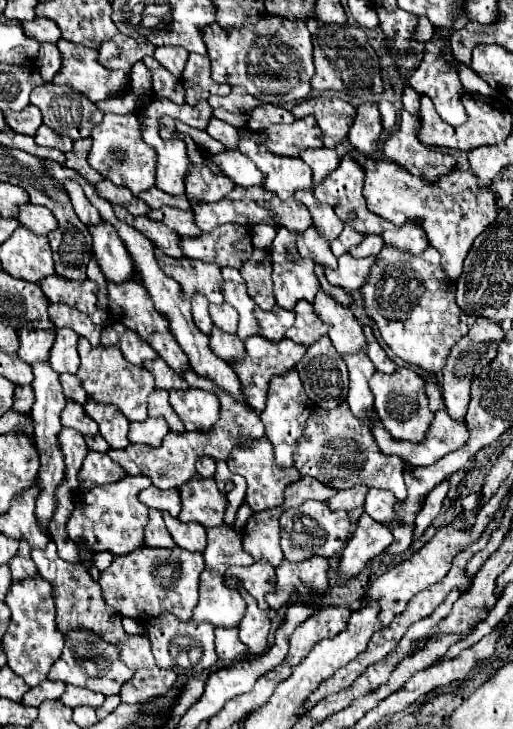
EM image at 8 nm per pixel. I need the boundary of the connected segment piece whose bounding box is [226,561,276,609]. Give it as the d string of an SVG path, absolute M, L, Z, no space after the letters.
M256 561L250 567L230 567L226 571L226 583L236 577L238 585L244 587L260 605L260 609L270 609L268 603L264 601L264 595L274 591L276 587L276 575L274 567L266 561Z

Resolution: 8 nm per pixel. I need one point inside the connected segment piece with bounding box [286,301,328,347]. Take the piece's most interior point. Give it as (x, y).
(307, 329)

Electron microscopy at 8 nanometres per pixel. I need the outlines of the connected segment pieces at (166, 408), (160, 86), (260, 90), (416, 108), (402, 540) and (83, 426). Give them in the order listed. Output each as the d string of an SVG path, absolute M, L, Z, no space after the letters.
M154 389L150 393L150 397L148 397L148 415L150 417L164 417L172 431L184 433L184 427L182 427L178 415L172 411L172 405L168 403L168 391Z
M152 56L143 59L144 64L152 73L152 89L162 99L170 99L174 103L184 103L184 87L178 77L166 71Z
M264 17L256 25L240 29L222 29L218 23L210 23L202 29L202 39L208 49L212 79L216 83L242 85L250 95L272 105L294 103L308 97L314 63L306 23L284 21L278 17Z
M408 87L405 89L402 95L402 103L404 108L413 116L420 119L420 97L421 95L418 92L415 92L414 89Z
M400 523L400 525L394 525L392 527L392 535L394 535L394 541L392 545L388 547L386 553L390 555L396 555L396 553L402 553L410 547L412 543L412 533L414 533L414 523Z
M66 399L66 407L64 407L60 419L62 419L64 427L72 427L72 429L80 431L82 435L96 435L98 433L96 421L88 419L88 415L82 409L82 405L72 401L72 399Z

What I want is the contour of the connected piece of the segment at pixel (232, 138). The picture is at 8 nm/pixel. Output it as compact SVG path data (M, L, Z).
M212 117L210 123L206 125L206 133L210 137L214 137L216 141L220 141L226 149L236 149L236 135L238 135L238 131L234 127L228 127L228 123Z

